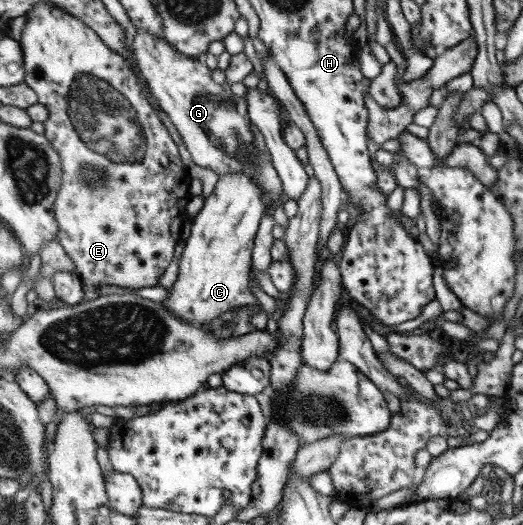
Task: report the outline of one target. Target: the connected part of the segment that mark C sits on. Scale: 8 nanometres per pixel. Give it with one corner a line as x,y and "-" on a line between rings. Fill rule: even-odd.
228,173
220,177
213,193
206,199
204,208
191,218
191,234
185,242
185,249
179,260
179,274
169,289
169,297
163,302
169,311
178,318
192,322
194,326
214,325
225,315
243,304
258,304
258,298
250,291
252,279
253,251
261,222
270,210
266,194
248,176
241,173

